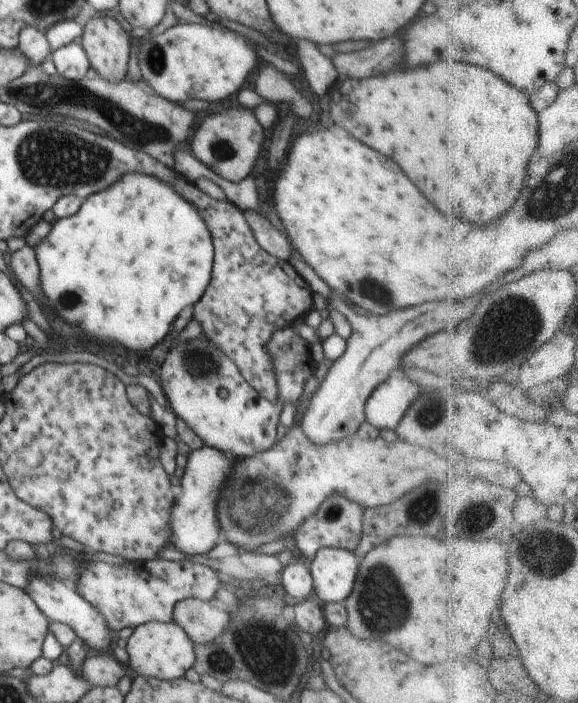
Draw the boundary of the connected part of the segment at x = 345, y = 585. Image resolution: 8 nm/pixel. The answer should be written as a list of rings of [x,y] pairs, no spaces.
[[[324,547],[307,563],[316,596],[325,603],[342,603],[352,592],[360,575],[361,559],[342,548]]]

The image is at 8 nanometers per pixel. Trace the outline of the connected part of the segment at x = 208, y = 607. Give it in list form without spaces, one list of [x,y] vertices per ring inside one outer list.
[[[195,598],[181,600],[172,610],[172,622],[178,624],[194,644],[214,641],[229,621],[229,612]]]

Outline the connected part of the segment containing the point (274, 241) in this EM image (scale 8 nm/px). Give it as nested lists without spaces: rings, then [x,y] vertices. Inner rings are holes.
[[[250,208],[243,213],[246,224],[252,229],[252,234],[254,234],[254,238],[262,250],[280,258],[280,260],[288,260],[290,250],[288,250],[288,242],[286,242],[286,236],[282,234],[282,231],[276,230],[276,227],[258,210]]]

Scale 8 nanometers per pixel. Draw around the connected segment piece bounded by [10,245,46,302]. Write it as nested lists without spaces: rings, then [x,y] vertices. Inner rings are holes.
[[[25,245],[20,250],[11,254],[10,266],[14,276],[29,290],[38,300],[45,302],[46,296],[40,288],[40,268],[36,262],[36,254],[31,246]]]

